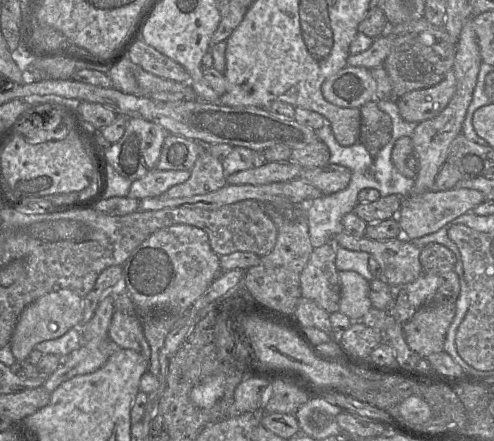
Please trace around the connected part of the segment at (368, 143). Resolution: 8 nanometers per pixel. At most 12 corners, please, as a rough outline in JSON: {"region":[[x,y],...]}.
{"region":[[375,101],[361,106],[359,141],[376,156],[392,122]]}

